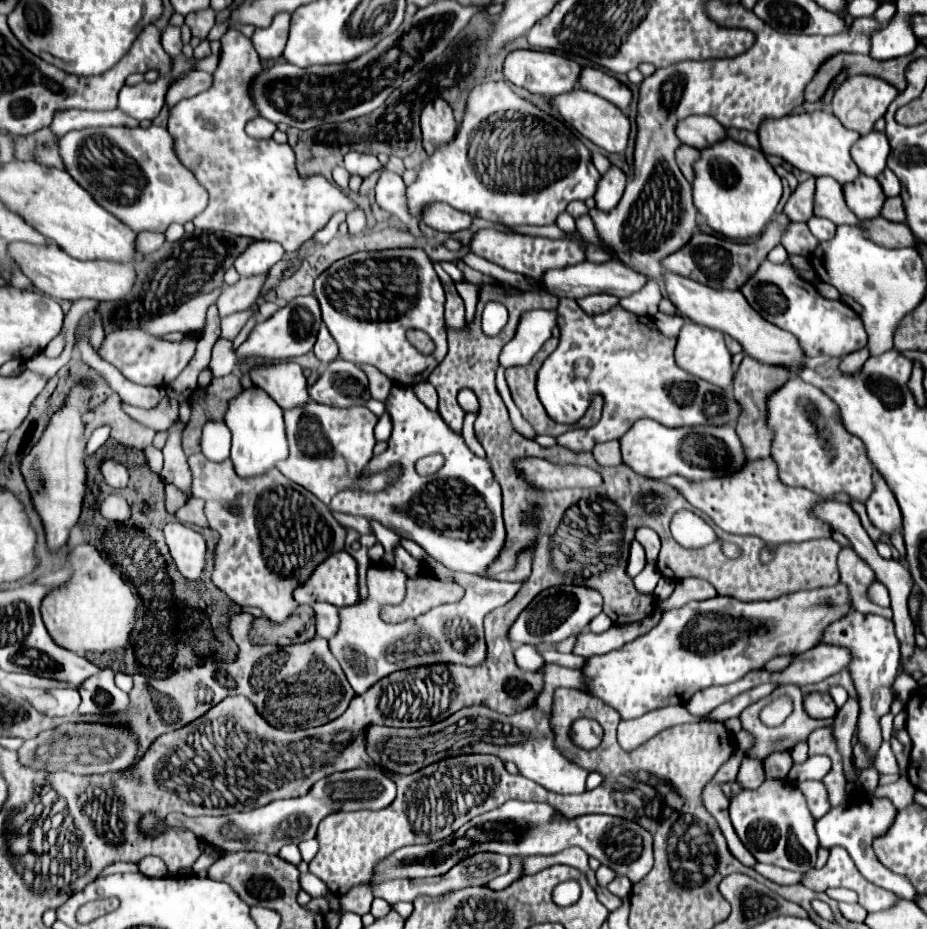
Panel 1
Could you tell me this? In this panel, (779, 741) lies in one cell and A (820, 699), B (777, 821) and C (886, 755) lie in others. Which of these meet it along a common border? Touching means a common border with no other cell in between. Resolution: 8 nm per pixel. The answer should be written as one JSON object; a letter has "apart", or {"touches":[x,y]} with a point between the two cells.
{"A":{"touches":[812,716]},"B":{"touches":[774,752]},"C":"apart"}

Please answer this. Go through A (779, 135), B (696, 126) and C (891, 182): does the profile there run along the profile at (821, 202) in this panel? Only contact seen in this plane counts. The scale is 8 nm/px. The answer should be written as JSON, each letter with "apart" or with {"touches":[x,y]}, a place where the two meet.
{"A":{"touches":[831,178]},"B":"apart","C":"apart"}

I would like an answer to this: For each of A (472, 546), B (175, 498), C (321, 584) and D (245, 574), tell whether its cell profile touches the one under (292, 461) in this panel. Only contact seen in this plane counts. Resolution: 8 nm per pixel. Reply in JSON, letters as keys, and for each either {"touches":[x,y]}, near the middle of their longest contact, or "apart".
{"A":{"touches":[368,474]},"B":"apart","C":"apart","D":{"touches":[301,486]}}

